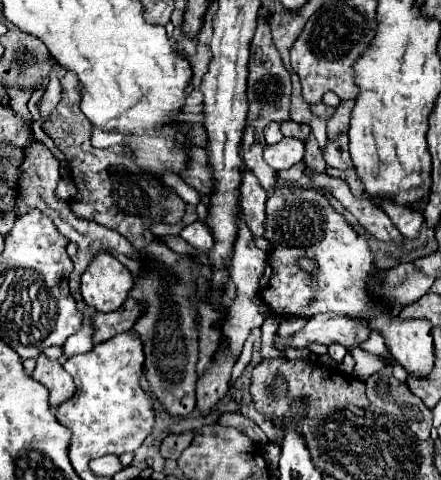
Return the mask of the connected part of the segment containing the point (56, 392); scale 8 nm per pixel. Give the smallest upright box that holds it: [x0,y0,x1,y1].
[34,353,74,407]

